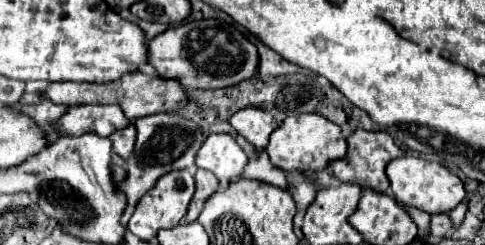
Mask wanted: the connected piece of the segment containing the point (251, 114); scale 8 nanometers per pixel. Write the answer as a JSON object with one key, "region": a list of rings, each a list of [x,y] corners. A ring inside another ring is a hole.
{"region":[[[244,107],[236,111],[228,121],[242,137],[246,137],[252,145],[260,149],[268,145],[270,133],[278,127],[276,119],[260,107]]]}

